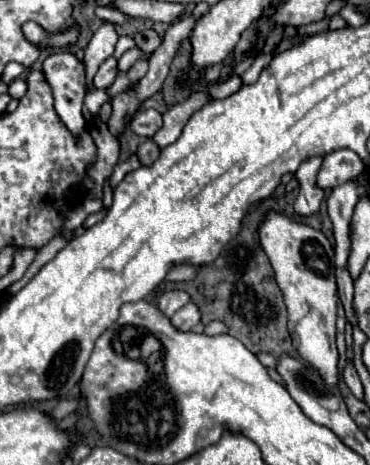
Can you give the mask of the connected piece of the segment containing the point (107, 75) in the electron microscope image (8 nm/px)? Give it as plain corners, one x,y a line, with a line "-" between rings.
111,56
99,66
99,70
95,74
95,80
93,80
93,86
105,90
115,82
115,76
117,76
117,60

